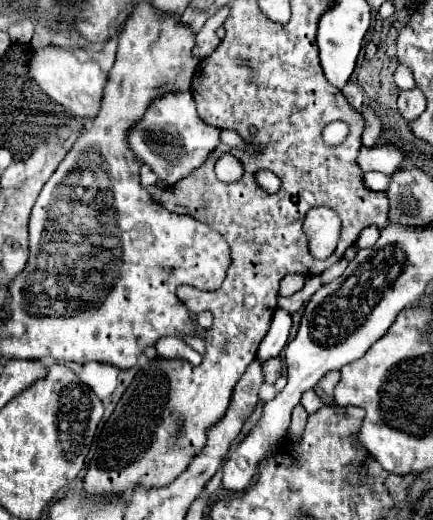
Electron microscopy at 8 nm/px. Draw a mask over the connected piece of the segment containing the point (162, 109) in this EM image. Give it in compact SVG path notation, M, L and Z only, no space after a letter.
M173 92L173 94L167 94L163 98L153 100L153 104L145 112L143 120L129 132L129 144L131 144L133 152L139 156L139 160L149 164L151 170L161 180L165 180L169 184L175 184L175 182L183 180L185 176L189 176L195 168L199 168L201 162L205 162L205 158L219 146L219 132L221 132L219 128L209 126L199 118L191 92Z

